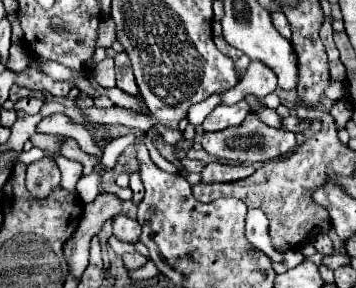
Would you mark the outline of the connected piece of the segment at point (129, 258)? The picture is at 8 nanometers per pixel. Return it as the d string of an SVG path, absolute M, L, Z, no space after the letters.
M138 252L126 253L122 256L122 258L123 258L125 267L128 270L134 270L134 269L140 268L147 262L147 259Z

